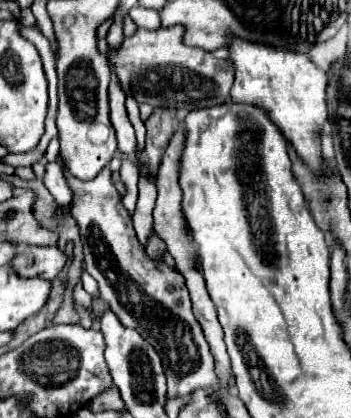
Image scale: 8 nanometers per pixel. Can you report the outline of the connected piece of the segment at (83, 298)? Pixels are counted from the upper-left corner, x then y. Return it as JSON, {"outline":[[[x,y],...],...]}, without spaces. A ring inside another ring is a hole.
{"outline":[[[79,282],[73,289],[73,297],[76,300],[76,303],[84,306],[86,310],[92,314],[92,297],[84,290],[81,282]]]}

